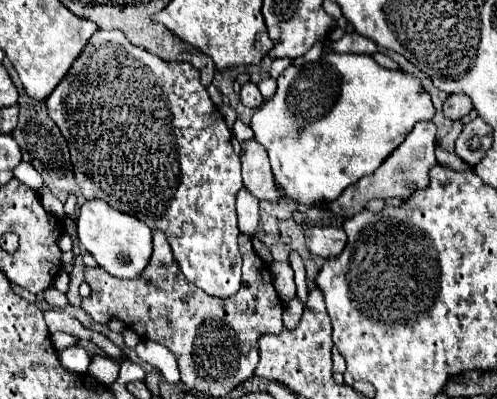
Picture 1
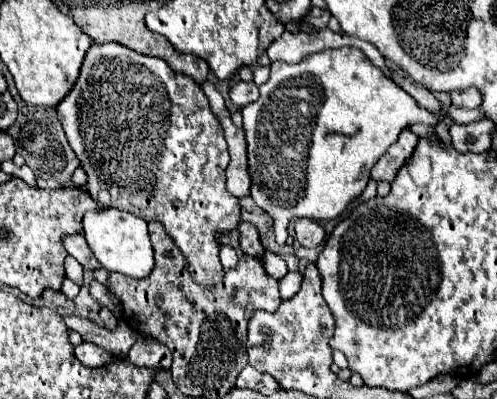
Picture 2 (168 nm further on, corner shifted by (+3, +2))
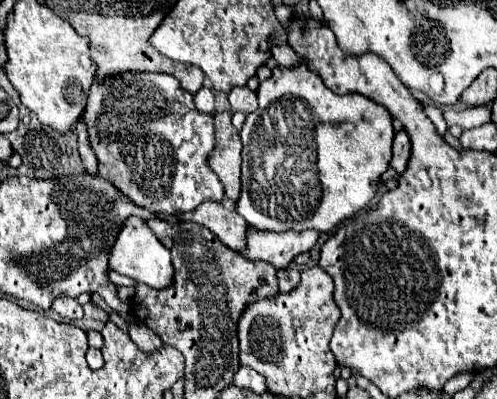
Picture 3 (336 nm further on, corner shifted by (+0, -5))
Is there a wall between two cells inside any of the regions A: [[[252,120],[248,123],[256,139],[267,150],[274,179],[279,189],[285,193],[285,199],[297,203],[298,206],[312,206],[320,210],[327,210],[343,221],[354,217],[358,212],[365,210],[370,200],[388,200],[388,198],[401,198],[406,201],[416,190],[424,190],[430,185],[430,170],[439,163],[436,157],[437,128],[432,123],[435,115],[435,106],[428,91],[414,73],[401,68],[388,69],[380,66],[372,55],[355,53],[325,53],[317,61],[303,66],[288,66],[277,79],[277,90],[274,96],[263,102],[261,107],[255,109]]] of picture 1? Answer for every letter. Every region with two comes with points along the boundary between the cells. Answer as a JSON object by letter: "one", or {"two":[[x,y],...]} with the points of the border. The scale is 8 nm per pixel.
{"A":{"two":[[430,121],[418,121],[374,171],[348,185],[338,197],[313,204]]}}

